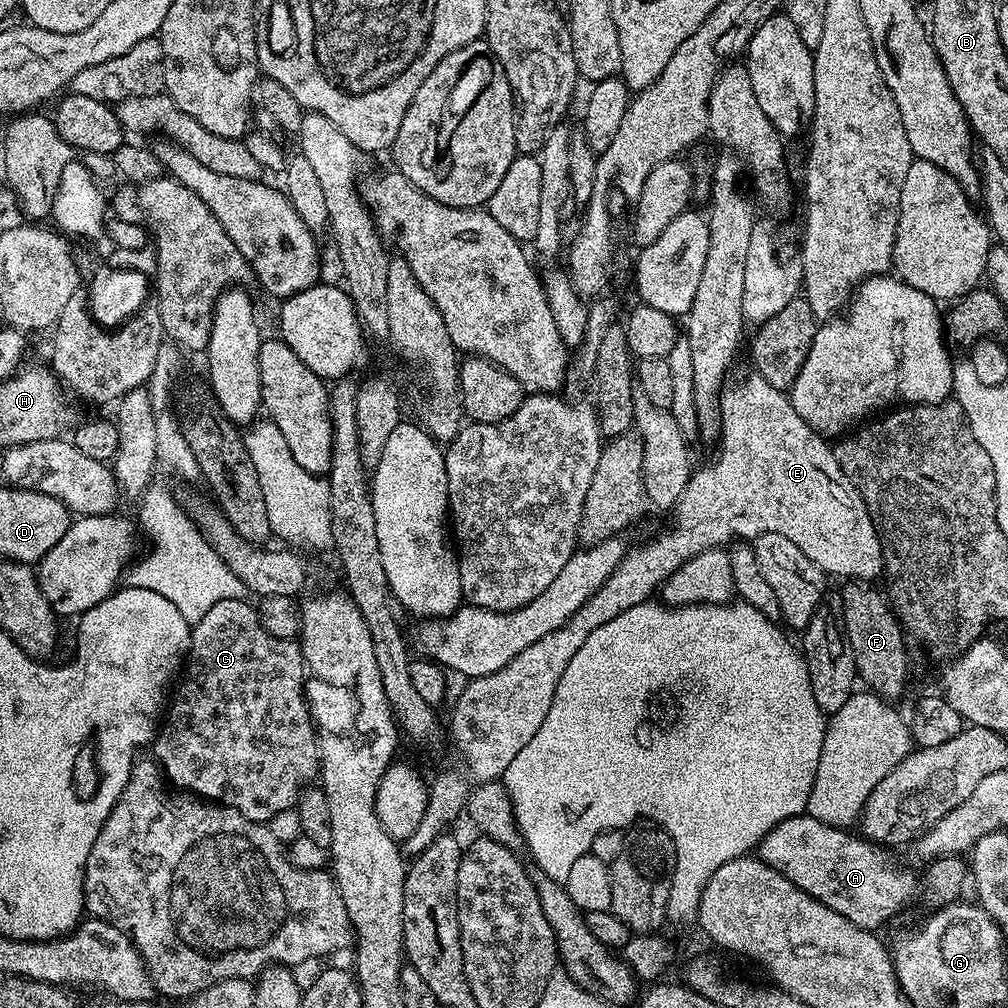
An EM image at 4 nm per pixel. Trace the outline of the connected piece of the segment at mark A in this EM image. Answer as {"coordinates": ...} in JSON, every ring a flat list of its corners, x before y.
{"coordinates":[[801,814,794,818,786,818,778,822,778,826,770,829,761,838,758,845,759,859,765,860,772,868,784,873,784,876,794,886,801,888,806,894,810,894,818,902,830,906,842,918,850,918,854,926,869,930,880,930,880,927,918,892,918,876,911,872,904,864,899,864,891,856,889,849,882,844,875,844,873,840,863,835,855,836,848,828,835,828,826,822,818,822,818,818]]}

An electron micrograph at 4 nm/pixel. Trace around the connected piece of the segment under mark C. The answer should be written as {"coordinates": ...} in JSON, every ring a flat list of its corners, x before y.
{"coordinates":[[246,601,214,602,200,621,191,625,184,681,171,693,164,724,162,720,150,751,173,789,232,808,248,820,267,822,274,814,296,807,301,792,315,776,317,779,322,765,318,732,308,721,304,701,304,653,296,640,274,638,262,626,259,611]]}

